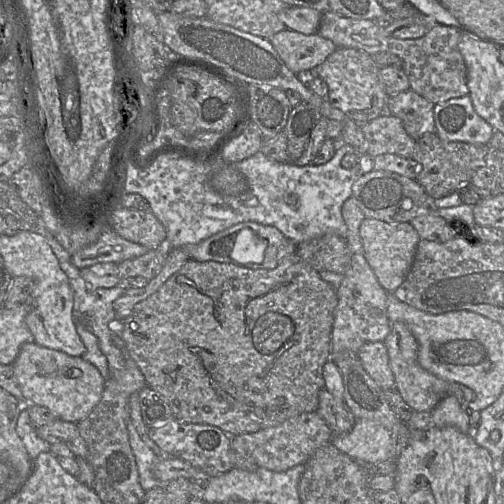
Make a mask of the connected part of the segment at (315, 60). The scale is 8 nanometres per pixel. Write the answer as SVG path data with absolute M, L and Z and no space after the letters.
M288 28L277 32L270 41L280 58L294 74L315 69L338 48L318 32L305 35Z

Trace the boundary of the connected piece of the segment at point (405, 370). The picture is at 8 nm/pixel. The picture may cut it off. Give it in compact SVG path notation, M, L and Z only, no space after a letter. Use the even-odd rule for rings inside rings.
M391 323L390 333L384 343L388 350L389 364L395 379L395 389L415 411L432 411L449 394L450 382L428 372L419 364L418 342L405 323Z

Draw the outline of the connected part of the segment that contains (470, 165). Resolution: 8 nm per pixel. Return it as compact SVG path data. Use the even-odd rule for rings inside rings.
M435 132L427 133L416 142L412 157L422 165L422 171L416 180L433 200L448 196L462 185L469 183L475 171L485 163L488 151L488 144L446 141Z

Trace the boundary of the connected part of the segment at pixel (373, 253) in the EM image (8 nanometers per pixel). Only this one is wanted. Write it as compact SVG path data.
M366 217L360 226L360 236L364 256L378 282L388 293L393 293L405 280L414 261L421 240L417 231L410 222L389 223Z

